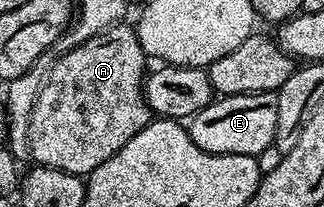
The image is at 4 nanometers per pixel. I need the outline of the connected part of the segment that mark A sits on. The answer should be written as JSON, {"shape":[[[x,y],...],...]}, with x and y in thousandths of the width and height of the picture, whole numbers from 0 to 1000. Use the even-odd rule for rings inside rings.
{"shape":[[[358,111],[321,140],[253,217],[188,256],[176,275],[179,295],[151,314],[86,589],[83,696],[108,797],[275,855],[278,831],[309,802],[309,783],[333,783],[333,763],[346,763],[370,705],[407,686],[407,667],[420,667],[420,647],[432,647],[432,628],[463,594],[469,546],[444,420],[457,362],[457,275],[432,222],[423,150],[392,116]]]}

